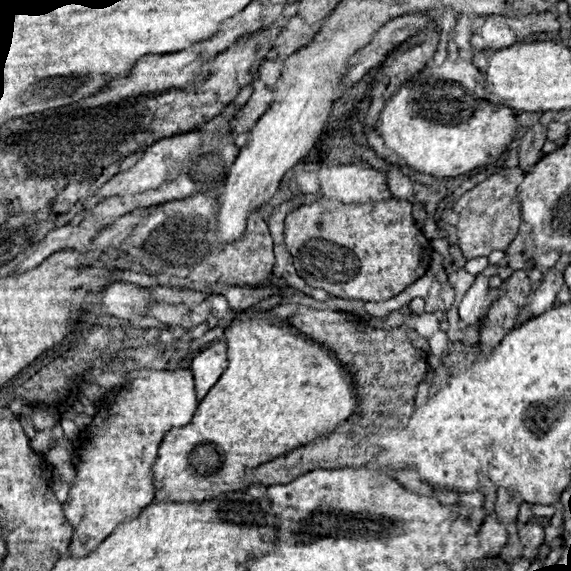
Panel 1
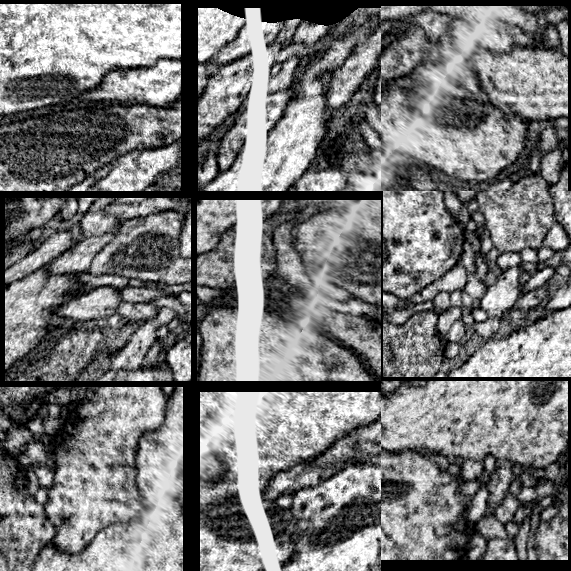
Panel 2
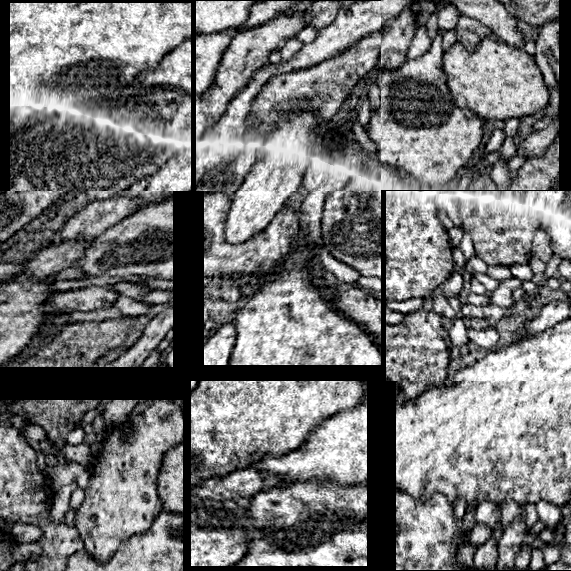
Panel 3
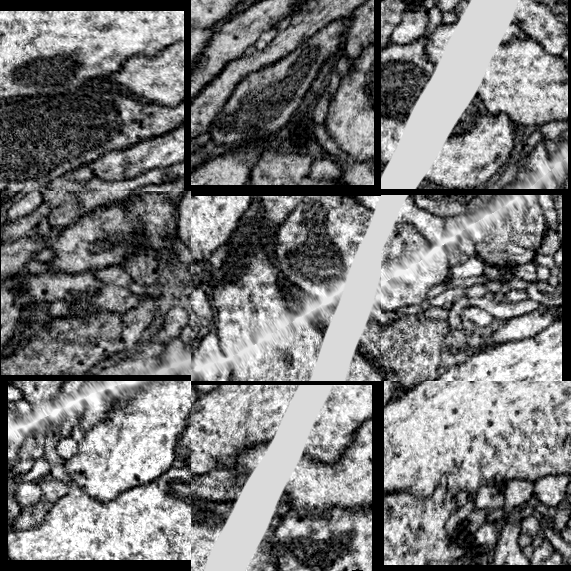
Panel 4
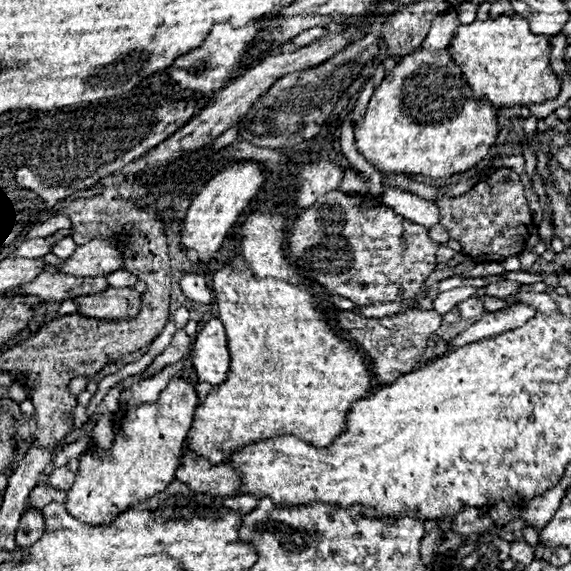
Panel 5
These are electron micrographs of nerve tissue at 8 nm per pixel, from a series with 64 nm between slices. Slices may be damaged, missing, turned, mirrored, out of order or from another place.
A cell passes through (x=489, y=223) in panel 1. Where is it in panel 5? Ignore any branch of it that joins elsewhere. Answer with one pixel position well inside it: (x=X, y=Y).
(x=493, y=220)

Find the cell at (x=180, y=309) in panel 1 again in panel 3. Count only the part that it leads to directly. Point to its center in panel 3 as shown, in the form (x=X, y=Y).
(x=130, y=307)

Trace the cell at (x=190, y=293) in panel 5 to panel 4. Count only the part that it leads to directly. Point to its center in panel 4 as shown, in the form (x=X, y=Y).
(x=198, y=301)

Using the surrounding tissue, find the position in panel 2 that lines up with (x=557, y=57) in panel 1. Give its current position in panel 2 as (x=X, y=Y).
(x=559, y=64)

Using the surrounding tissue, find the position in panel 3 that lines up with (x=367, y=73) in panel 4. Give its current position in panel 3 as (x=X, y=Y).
(x=383, y=90)

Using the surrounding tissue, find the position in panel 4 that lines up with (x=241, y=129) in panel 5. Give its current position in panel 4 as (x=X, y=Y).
(x=216, y=129)

